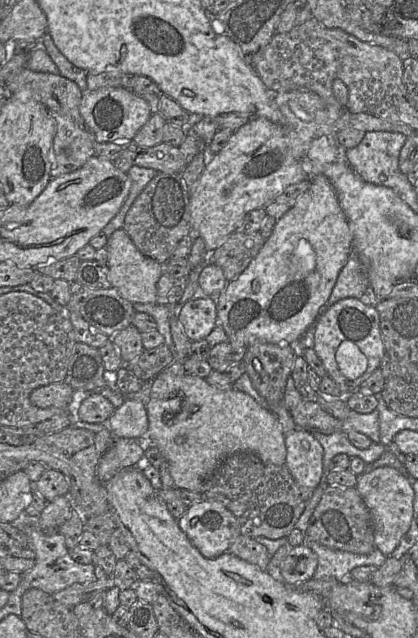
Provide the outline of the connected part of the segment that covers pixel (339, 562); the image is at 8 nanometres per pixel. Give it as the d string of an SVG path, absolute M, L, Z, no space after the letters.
M307 535L305 545L311 548L318 557L318 565L313 579L348 580L354 568L365 565L380 567L389 557L382 554L377 548L369 554L355 554L344 550L331 549L314 540L307 539Z

